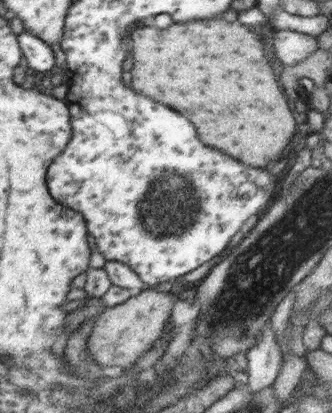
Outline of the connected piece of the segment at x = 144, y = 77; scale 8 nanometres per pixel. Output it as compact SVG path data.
M224 18L172 24L166 30L138 28L132 34L132 90L142 96L152 96L152 100L168 104L172 110L188 116L204 144L236 156L236 160L251 168L266 167L268 162L278 160L280 152L290 146L296 121L276 82L272 66L264 58L262 42L256 36L256 32L240 22L226 22Z

